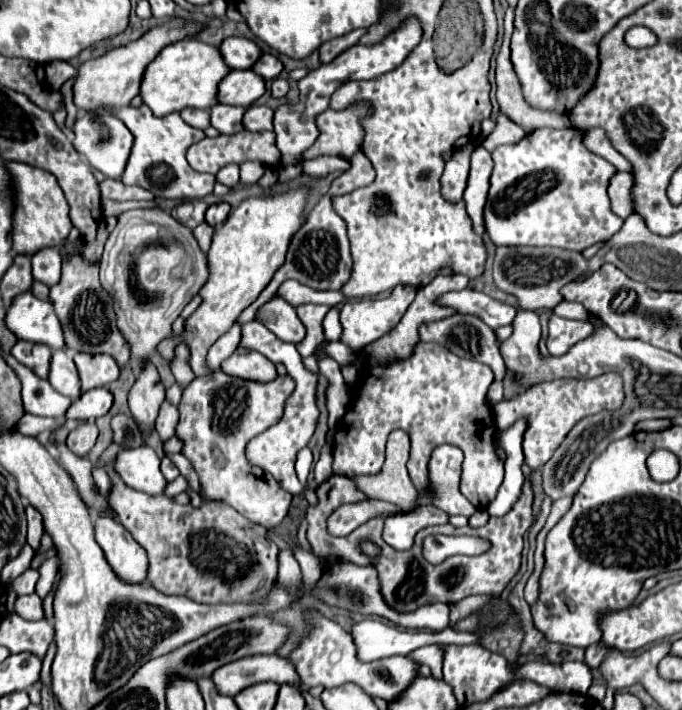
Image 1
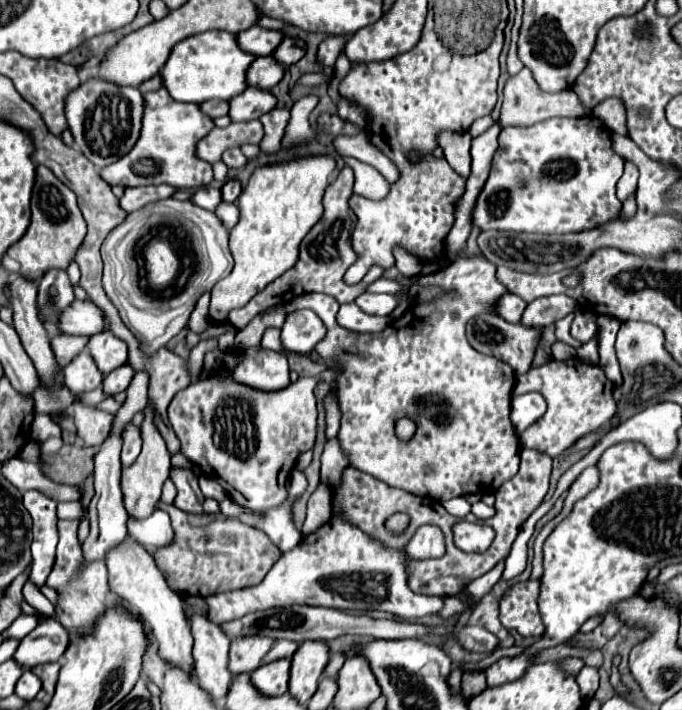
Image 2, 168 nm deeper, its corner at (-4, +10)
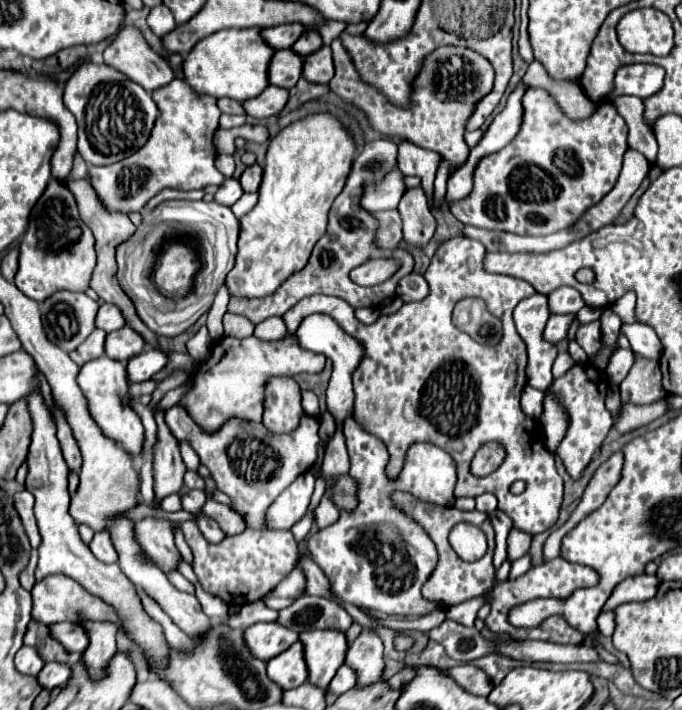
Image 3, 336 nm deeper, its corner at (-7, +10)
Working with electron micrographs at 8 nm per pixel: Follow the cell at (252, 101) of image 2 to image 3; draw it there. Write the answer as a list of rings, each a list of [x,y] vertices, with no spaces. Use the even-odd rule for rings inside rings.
[[[267,86],[259,96],[245,100],[243,106],[247,110],[247,116],[261,120],[261,118],[277,116],[285,108],[287,100],[289,100],[289,90],[279,86]]]

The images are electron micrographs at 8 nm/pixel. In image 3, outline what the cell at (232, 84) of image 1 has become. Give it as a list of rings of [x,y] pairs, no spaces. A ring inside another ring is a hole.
[[[277,50],[269,66],[269,82],[281,88],[293,88],[303,72],[303,58],[293,50]]]

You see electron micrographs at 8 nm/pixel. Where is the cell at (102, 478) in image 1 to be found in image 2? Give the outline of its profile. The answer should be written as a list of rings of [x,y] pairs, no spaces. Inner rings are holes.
[[[146,404],[144,412],[144,422],[140,426],[142,432],[142,452],[138,456],[138,460],[130,466],[130,468],[122,468],[122,494],[124,494],[124,506],[128,510],[128,514],[132,514],[134,518],[146,518],[154,512],[156,502],[160,498],[160,490],[164,480],[168,478],[168,470],[170,470],[170,452],[166,448],[166,442],[162,438],[162,434],[158,432],[156,424],[154,424],[154,408],[150,404]]]

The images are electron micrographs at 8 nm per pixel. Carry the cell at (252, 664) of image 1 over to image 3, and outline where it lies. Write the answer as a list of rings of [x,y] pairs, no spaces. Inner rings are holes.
[[[277,622],[253,624],[245,630],[245,640],[249,644],[249,650],[261,660],[271,660],[281,650],[287,650],[293,642],[297,642],[297,638],[299,638],[297,632]]]

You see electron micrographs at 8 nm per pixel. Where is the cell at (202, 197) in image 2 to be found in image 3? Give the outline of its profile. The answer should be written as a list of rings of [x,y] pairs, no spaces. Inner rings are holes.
[[[227,178],[227,180],[219,186],[219,190],[217,190],[217,194],[215,194],[215,202],[233,206],[243,194],[245,194],[245,192],[243,192],[239,180],[235,180],[235,178]]]

